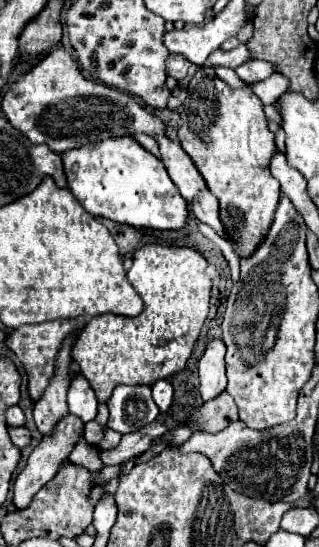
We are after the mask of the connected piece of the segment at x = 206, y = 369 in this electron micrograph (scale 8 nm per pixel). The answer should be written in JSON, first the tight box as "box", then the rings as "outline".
{"box":[198,339,226,401],"outline":[[[212,339],[198,363],[200,369],[200,395],[204,401],[214,399],[226,389],[226,367],[224,367],[226,345],[222,339]]]}

